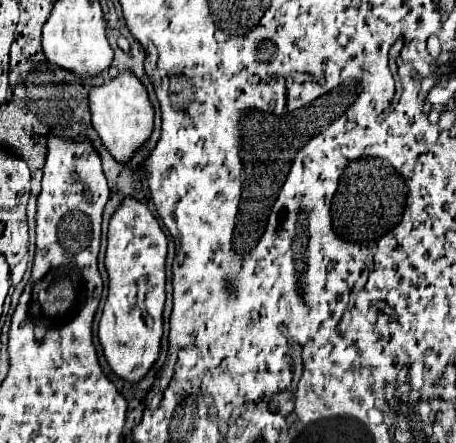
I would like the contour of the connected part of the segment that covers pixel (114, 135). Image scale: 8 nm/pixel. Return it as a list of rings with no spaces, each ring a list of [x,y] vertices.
[[[125,71],[115,79],[103,83],[101,87],[93,87],[89,95],[89,107],[93,115],[93,127],[99,139],[103,141],[105,149],[113,155],[113,159],[117,159],[119,163],[127,165],[133,159],[133,155],[151,139],[155,111],[149,103],[147,89],[133,73]]]

